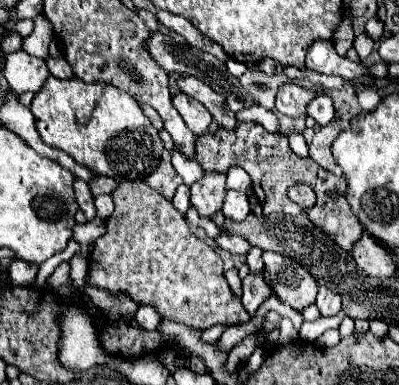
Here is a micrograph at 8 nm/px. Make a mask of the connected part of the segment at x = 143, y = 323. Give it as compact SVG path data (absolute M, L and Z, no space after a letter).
M140 306L134 316L136 322L145 330L153 331L161 322L161 317L152 306Z

